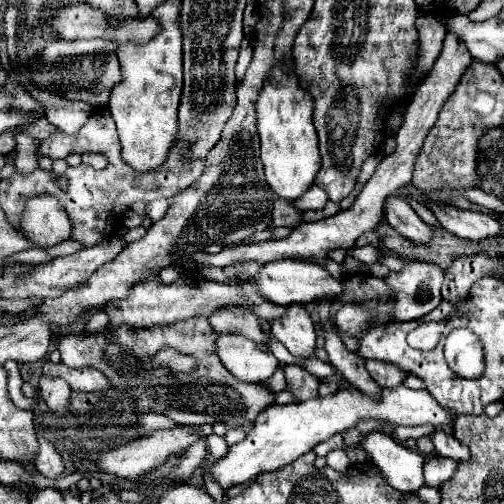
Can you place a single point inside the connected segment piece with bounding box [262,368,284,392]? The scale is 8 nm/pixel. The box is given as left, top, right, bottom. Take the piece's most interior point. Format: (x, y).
(275, 383)

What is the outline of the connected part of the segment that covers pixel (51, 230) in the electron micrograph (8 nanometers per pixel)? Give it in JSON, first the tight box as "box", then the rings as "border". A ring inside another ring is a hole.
{"box":[20,196,72,246],"border":[[[40,196],[28,200],[20,230],[30,240],[42,246],[52,246],[68,238],[72,224],[68,220],[68,214],[64,214],[56,200],[52,200],[50,196]]]}

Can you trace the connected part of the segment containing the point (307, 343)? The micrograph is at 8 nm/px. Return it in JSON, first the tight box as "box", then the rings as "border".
{"box":[272,304,314,358],"border":[[[288,304],[284,316],[272,320],[272,334],[288,348],[292,356],[308,358],[314,352],[314,324],[304,304]]]}

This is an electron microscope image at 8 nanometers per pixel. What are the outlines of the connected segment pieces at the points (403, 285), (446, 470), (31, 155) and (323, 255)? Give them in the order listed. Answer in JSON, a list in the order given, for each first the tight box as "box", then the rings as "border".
[{"box":[384,260,444,320],"border":[[[404,260],[404,268],[400,272],[388,272],[384,276],[384,282],[392,288],[392,316],[394,320],[416,320],[422,318],[424,314],[432,312],[442,296],[440,296],[440,286],[442,286],[444,270],[440,270],[438,264],[428,264],[420,260]]]},{"box":[424,456,456,486],"border":[[[430,456],[424,464],[424,482],[428,486],[440,486],[442,482],[450,480],[456,470],[456,462],[452,458]]]},{"box":[16,132,38,172],"border":[[[24,132],[18,134],[16,138],[16,170],[18,172],[32,172],[32,168],[38,166],[36,162],[36,140],[32,140],[30,136],[26,136]]]},{"box":[170,32,472,268],"border":[[[450,32],[444,38],[444,46],[440,56],[436,58],[432,70],[422,78],[422,82],[418,84],[408,108],[406,108],[406,116],[404,116],[404,124],[398,128],[396,132],[396,142],[398,148],[394,150],[394,154],[384,156],[380,166],[376,168],[376,172],[372,174],[372,178],[364,184],[362,192],[358,194],[358,198],[354,200],[354,204],[348,210],[340,210],[334,216],[322,218],[318,222],[300,222],[288,238],[282,240],[264,240],[264,242],[250,242],[250,244],[236,244],[236,246],[228,246],[222,248],[218,254],[206,254],[206,252],[192,252],[192,254],[184,254],[178,262],[170,264],[170,266],[184,266],[190,260],[196,264],[210,264],[210,266],[230,266],[230,264],[244,264],[244,262],[272,262],[272,260],[284,260],[284,258],[302,258],[308,262],[318,262],[318,266],[324,268],[324,260],[328,260],[328,252],[344,248],[350,250],[356,240],[372,230],[380,220],[382,220],[382,202],[384,196],[392,196],[400,186],[408,184],[412,180],[412,172],[414,172],[414,162],[416,156],[428,136],[428,130],[436,124],[438,120],[438,112],[444,104],[444,100],[448,100],[448,96],[454,92],[456,84],[460,82],[460,76],[464,74],[464,70],[470,66],[472,56],[470,52],[464,48],[464,44],[452,36]]]}]

